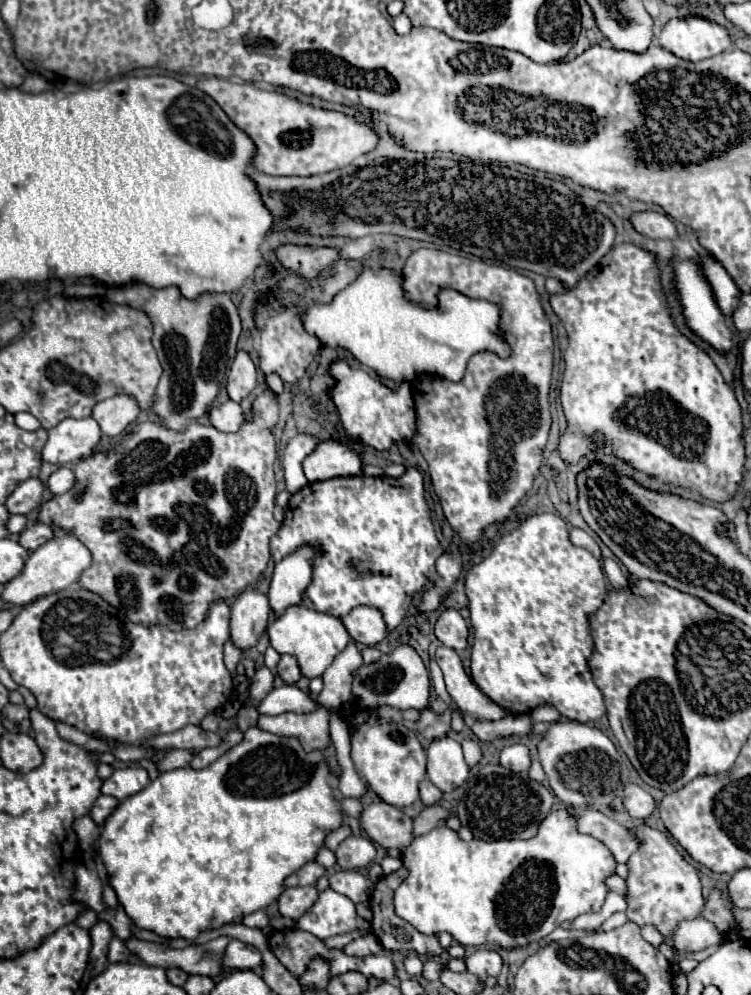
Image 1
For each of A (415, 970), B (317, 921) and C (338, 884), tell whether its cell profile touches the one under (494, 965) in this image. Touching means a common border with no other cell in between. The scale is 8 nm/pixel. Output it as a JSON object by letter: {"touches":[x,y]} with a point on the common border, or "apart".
{"A":"apart","B":"apart","C":"apart"}

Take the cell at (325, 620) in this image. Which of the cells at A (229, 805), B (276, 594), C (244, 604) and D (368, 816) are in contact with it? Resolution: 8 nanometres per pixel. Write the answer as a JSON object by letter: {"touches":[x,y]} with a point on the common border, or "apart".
{"A":"apart","B":{"touches":[285,610]},"C":{"touches":[268,624]},"D":"apart"}

